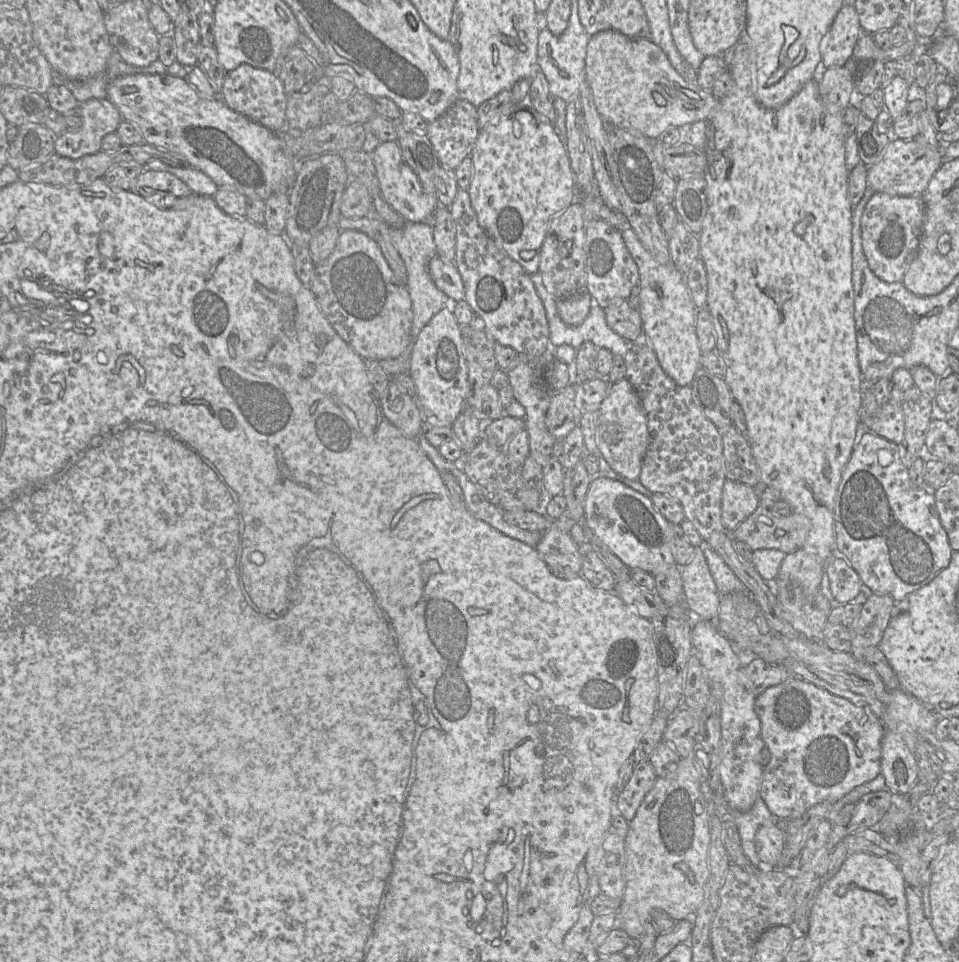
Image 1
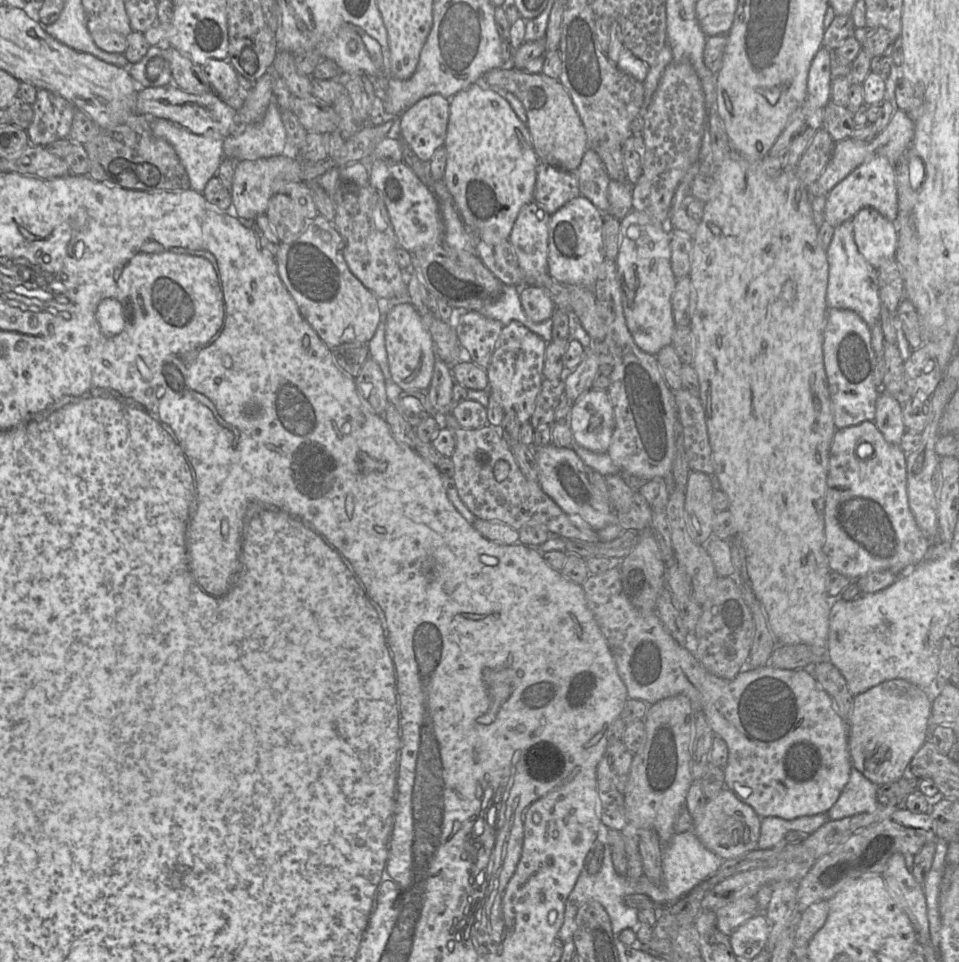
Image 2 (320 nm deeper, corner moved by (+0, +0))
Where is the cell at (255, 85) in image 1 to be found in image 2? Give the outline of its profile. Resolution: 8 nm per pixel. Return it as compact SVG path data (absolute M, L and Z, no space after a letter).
M209 59L202 67L211 89L223 101L240 95L239 74L228 60Z

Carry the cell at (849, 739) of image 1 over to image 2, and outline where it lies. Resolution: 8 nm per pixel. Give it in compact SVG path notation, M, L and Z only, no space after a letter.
M618 566L601 574L589 575L584 583L578 586L581 586L585 603L605 637L617 673L626 687L628 698L642 700L648 705L651 705L668 697L684 695L687 696L693 704L698 704L704 711L713 733L721 737L728 747L728 762L723 769L725 787L733 792L733 786L736 787L736 783L738 782L740 785L751 789L750 796L748 798L739 798L740 801L751 806L761 818L779 817L785 820L793 820L801 816L811 816L827 813L829 811L848 783L850 771L853 766L849 751L849 724L837 713L833 699L819 685L811 669L780 669L766 665L760 668L742 670L734 679L725 680L710 673L687 647L680 645L665 628L657 613L641 613L632 605L623 591L621 573Z

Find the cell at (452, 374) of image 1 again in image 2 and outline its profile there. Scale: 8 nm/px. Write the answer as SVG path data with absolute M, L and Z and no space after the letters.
M410 303L394 306L386 316L385 346L393 382L403 391L426 391L431 383L436 352L429 330L416 308Z

